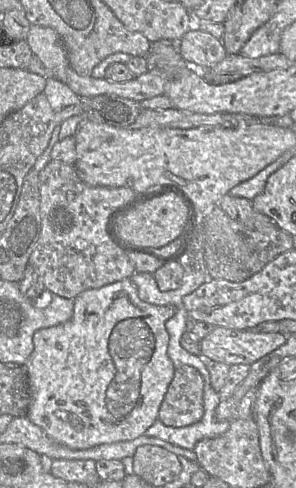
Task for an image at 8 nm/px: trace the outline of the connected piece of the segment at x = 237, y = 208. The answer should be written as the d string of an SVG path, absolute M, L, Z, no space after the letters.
M224 195L219 201L219 207L233 220L247 228L262 231L277 227L268 216L257 212L252 201L242 197Z

